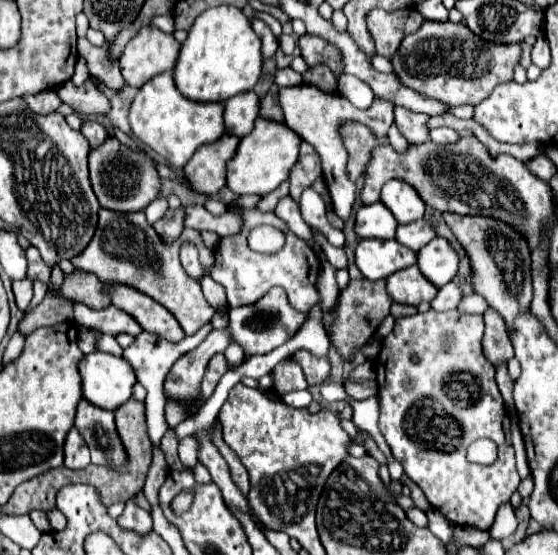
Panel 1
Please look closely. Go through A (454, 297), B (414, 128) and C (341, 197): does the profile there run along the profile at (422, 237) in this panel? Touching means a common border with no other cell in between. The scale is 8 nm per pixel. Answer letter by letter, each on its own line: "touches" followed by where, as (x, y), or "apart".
A: apart
B: apart
C: apart

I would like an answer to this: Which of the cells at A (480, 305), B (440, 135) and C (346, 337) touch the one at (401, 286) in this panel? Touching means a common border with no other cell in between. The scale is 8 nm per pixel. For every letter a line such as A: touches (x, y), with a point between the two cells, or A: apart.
A: apart
B: apart
C: touches (388, 292)

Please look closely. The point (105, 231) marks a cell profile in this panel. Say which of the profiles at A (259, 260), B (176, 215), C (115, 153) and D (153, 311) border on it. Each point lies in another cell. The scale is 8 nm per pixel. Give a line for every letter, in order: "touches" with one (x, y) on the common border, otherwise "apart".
A: touches (184, 269)
B: touches (160, 236)
C: touches (121, 211)
D: touches (153, 300)

